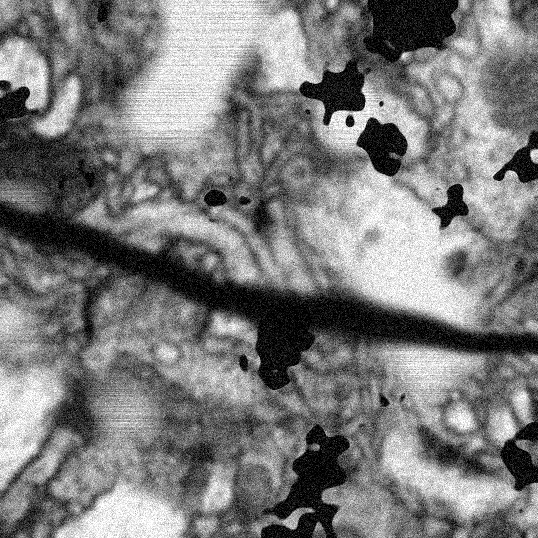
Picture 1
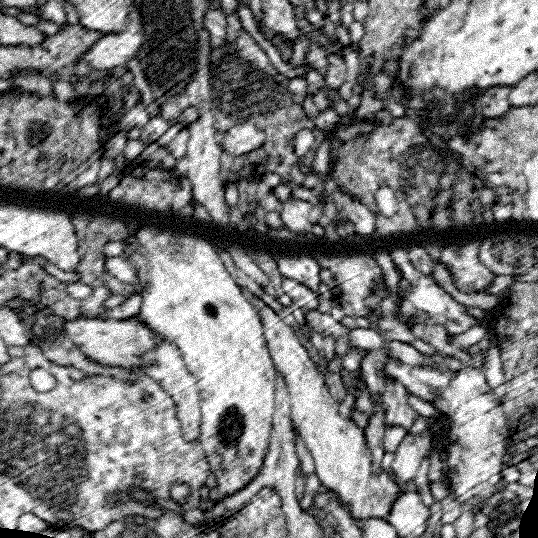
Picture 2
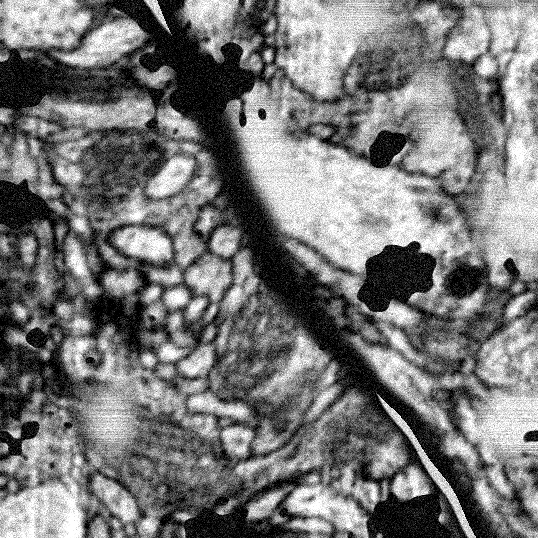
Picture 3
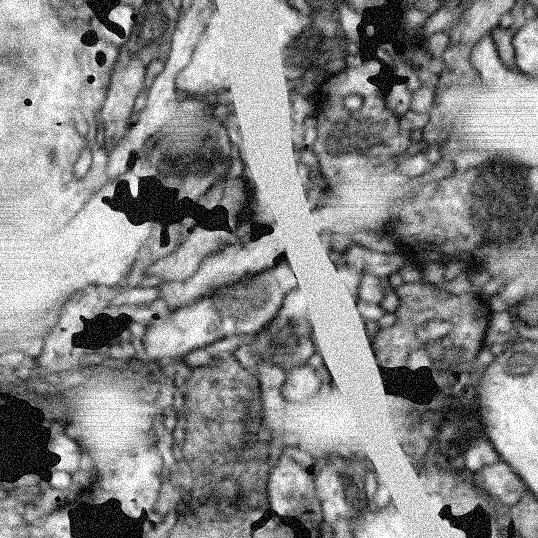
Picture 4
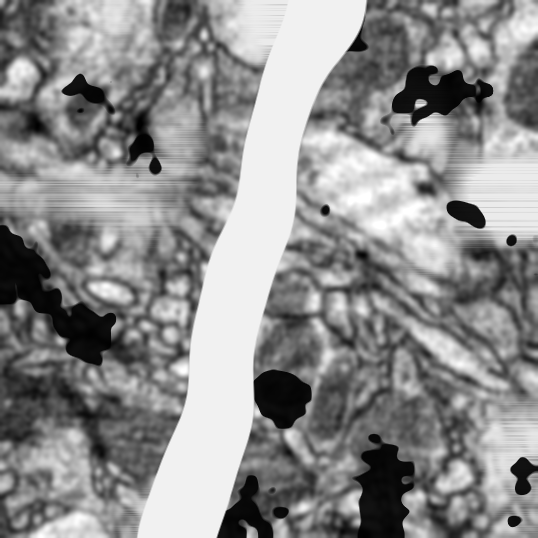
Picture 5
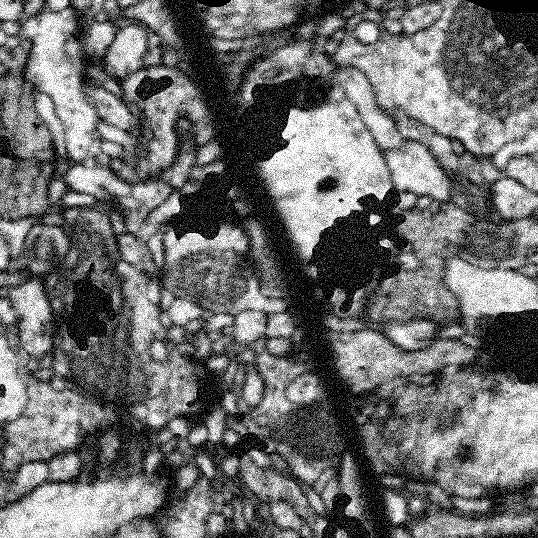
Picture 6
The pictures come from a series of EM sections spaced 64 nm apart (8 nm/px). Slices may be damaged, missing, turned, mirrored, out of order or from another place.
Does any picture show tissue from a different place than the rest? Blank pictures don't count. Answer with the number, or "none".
none

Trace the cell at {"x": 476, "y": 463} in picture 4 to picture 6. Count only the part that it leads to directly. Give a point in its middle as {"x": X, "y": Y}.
{"x": 66, "y": 467}

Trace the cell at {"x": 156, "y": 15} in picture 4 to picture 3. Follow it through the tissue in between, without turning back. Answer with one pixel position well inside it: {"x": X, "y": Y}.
{"x": 458, "y": 88}

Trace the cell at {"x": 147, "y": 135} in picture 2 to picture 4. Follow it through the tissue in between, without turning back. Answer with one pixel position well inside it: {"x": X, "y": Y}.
{"x": 422, "y": 100}

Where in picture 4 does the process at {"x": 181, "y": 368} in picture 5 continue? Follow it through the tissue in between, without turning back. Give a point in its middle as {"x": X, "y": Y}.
{"x": 301, "y": 384}

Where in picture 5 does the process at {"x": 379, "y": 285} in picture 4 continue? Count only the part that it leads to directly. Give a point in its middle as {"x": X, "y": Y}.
{"x": 165, "y": 310}

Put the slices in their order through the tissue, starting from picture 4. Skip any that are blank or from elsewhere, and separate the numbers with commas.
4, 1, 2, 6, 3, 5

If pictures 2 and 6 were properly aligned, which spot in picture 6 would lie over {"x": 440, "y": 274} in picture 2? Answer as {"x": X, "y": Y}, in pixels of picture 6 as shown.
{"x": 118, "y": 235}

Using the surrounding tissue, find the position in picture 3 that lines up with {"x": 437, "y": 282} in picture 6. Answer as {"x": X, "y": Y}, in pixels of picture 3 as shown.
{"x": 312, "y": 106}

